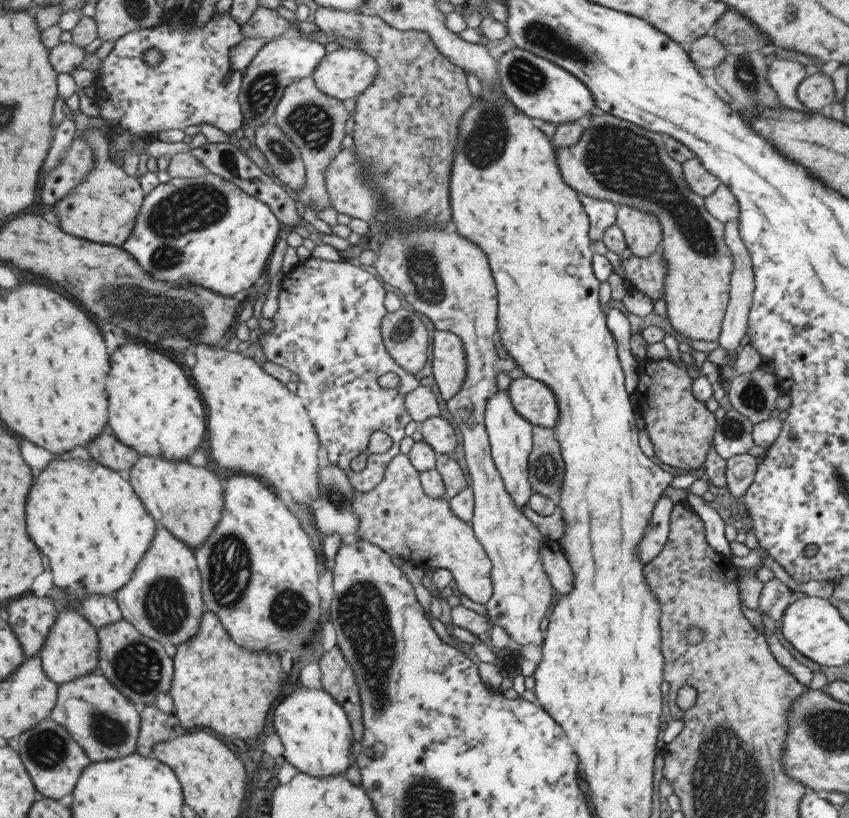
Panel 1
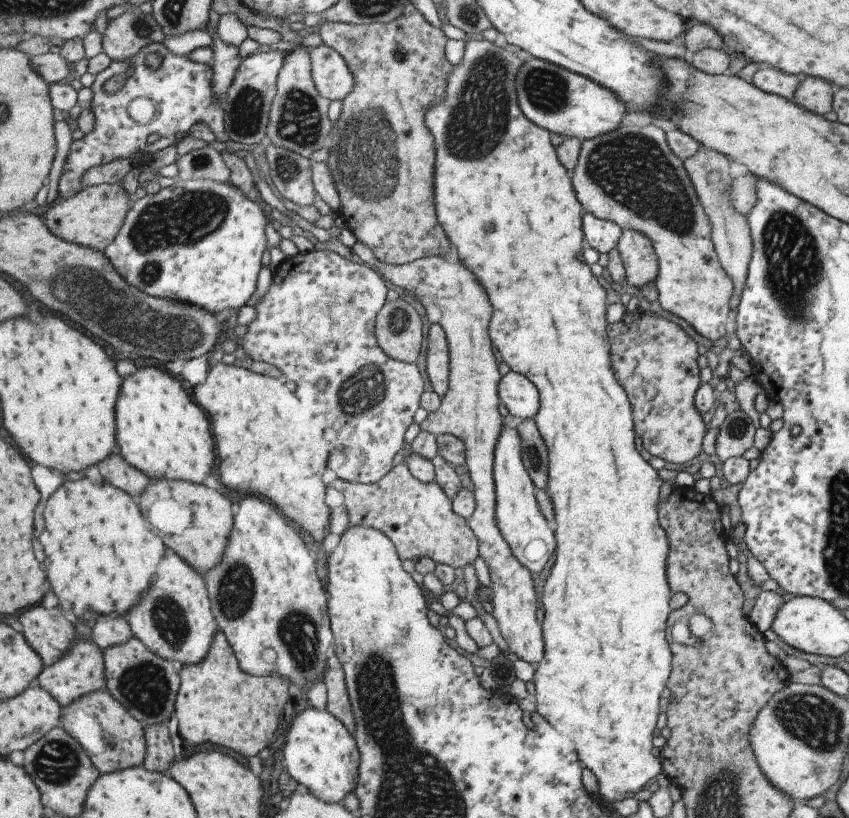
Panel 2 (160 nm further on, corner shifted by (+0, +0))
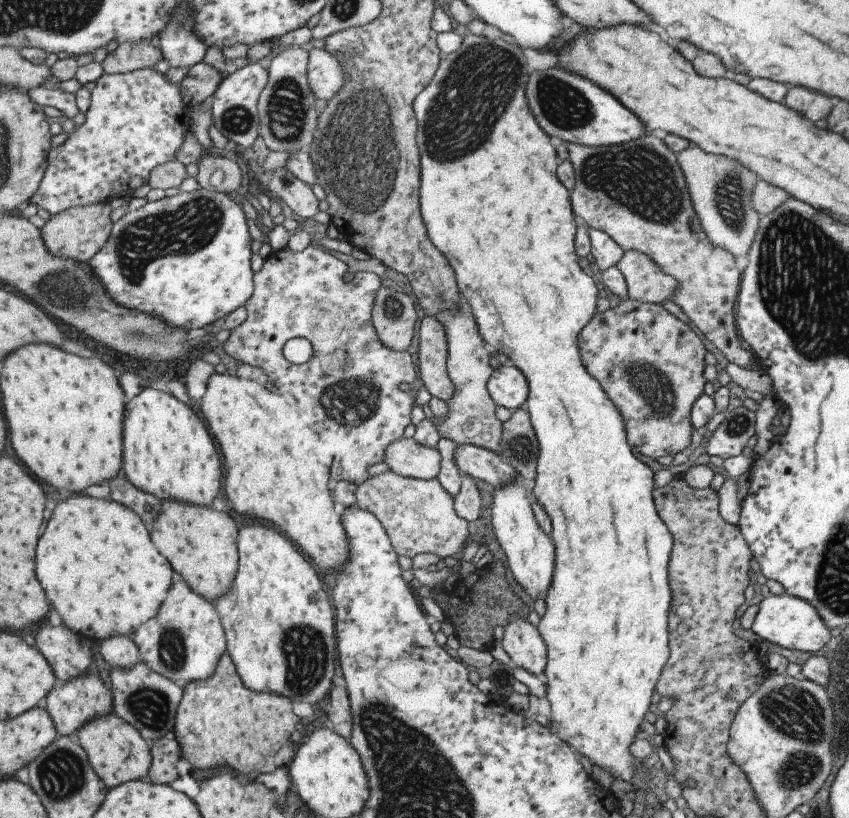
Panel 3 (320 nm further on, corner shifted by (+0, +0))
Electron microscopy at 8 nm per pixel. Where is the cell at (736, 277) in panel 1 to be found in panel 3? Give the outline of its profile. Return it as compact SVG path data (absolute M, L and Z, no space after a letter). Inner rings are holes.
M693 143L676 154L676 161L682 170L692 209L707 238L733 256L746 254L761 217L750 203L751 191L759 180L758 176L735 159L702 151Z

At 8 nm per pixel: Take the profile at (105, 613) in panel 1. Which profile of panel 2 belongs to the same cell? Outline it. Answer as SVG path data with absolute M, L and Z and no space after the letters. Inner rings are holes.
M111 616L101 618L92 628L91 640L105 652L109 647L122 645L134 636L132 626L126 616Z

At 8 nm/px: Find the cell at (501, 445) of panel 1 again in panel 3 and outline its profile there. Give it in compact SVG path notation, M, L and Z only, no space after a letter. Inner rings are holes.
M517 476L510 483L500 485L493 492L491 508L491 528L507 560L507 568L513 580L525 590L533 601L544 600L545 592L551 584L553 572L553 543L536 523L531 505L525 498L525 482Z

